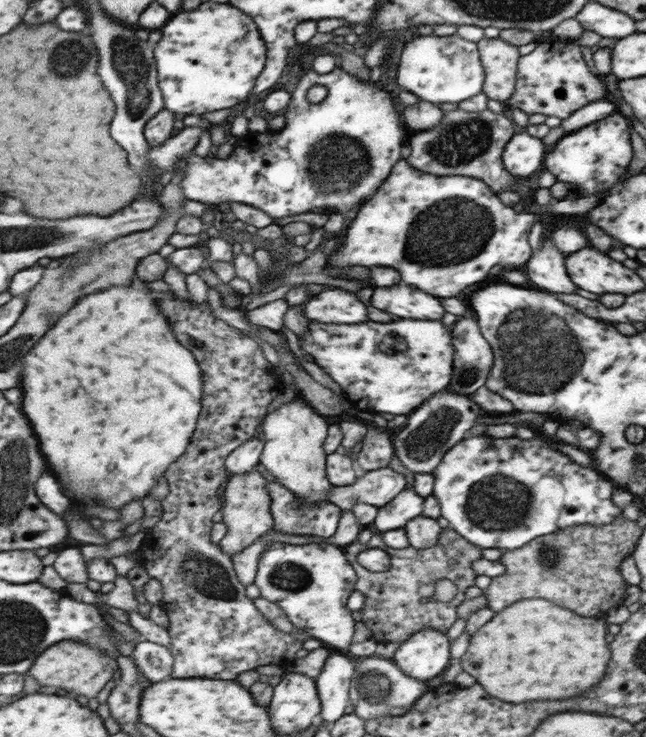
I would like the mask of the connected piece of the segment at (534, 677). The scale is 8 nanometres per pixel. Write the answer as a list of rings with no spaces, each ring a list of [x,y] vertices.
[[[521,600],[521,604],[513,604],[513,608],[497,612],[481,630],[477,630],[477,634],[471,636],[469,648],[461,658],[461,666],[485,688],[485,692],[489,692],[489,696],[497,696],[505,702],[521,704],[531,700],[563,700],[579,696],[605,676],[605,666],[611,656],[609,642],[612,639],[609,640],[607,620],[571,614],[547,600]]]

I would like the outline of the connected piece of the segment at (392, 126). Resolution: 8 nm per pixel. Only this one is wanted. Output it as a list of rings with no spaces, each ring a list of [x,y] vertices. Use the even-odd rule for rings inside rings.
[[[334,68],[325,74],[305,73],[295,84],[284,113],[284,127],[271,134],[244,132],[235,140],[226,158],[203,158],[189,155],[181,187],[190,200],[224,207],[227,202],[241,203],[260,209],[273,220],[283,216],[312,212],[315,206],[347,212],[351,206],[367,200],[381,180],[389,175],[391,166],[401,158],[401,124],[395,116],[395,106],[387,92],[359,82],[355,76]],[[311,86],[325,86],[326,95],[318,103],[307,101],[305,94]]]

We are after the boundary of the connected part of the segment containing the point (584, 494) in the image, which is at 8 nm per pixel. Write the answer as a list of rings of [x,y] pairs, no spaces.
[[[479,435],[465,438],[447,450],[432,473],[434,482],[431,494],[439,503],[440,516],[447,520],[448,528],[480,550],[495,548],[503,552],[515,551],[537,536],[551,534],[567,526],[601,526],[613,522],[621,510],[611,502],[611,482],[591,470],[591,466],[581,467],[569,462],[567,455],[563,456],[552,448],[549,450],[549,445],[555,444],[519,438],[497,440]]]

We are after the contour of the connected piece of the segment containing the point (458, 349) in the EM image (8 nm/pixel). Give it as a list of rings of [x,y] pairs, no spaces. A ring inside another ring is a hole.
[[[460,318],[450,326],[453,344],[453,359],[455,371],[448,388],[471,396],[473,390],[483,386],[492,365],[491,348],[472,318]]]

